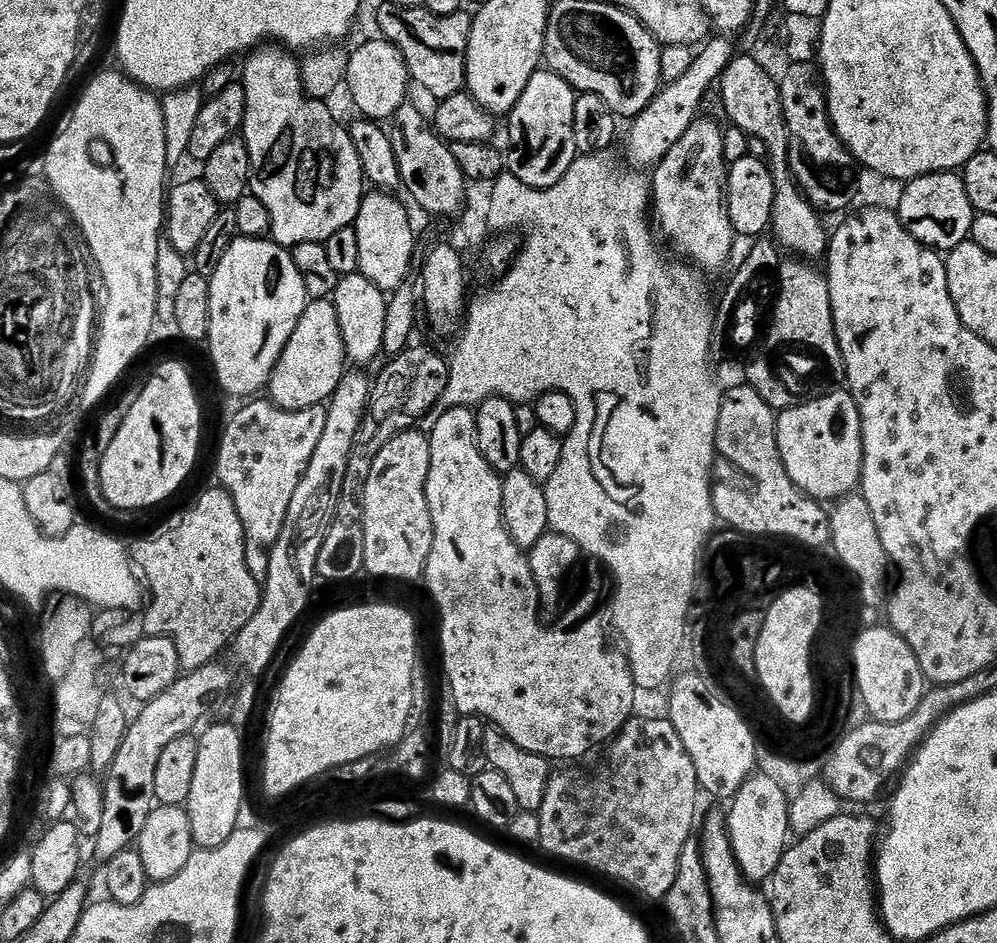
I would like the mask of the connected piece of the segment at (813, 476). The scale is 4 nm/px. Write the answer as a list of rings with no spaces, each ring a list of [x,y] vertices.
[[[847,390],[831,392],[826,394],[826,398],[788,406],[785,409],[785,412],[781,411],[776,418],[776,437],[778,450],[782,454],[782,462],[786,466],[786,474],[790,474],[794,486],[801,488],[813,500],[821,502],[835,502],[855,493],[860,483],[864,447],[862,446],[860,411],[852,393]]]

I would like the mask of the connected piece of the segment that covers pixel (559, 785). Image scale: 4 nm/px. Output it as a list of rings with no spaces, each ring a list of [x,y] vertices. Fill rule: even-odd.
[[[641,714],[633,715],[632,719],[626,722],[626,726],[622,726],[622,730],[619,732],[614,739],[608,741],[606,747],[603,749],[604,757],[597,762],[596,768],[580,768],[584,766],[568,766],[565,772],[557,771],[550,779],[548,779],[548,785],[546,786],[546,798],[542,798],[542,806],[538,813],[540,817],[540,839],[538,841],[539,847],[542,846],[546,851],[552,856],[557,856],[560,860],[565,860],[568,864],[577,864],[580,868],[589,868],[592,872],[597,872],[600,876],[609,876],[612,880],[617,880],[620,884],[625,884],[632,892],[637,892],[640,896],[645,896],[648,900],[656,900],[656,902],[663,901],[664,896],[670,890],[670,886],[674,886],[674,877],[678,875],[678,862],[682,858],[682,846],[686,846],[686,842],[693,839],[694,829],[698,824],[698,816],[696,820],[696,807],[700,804],[700,796],[702,797],[702,789],[700,783],[698,782],[698,770],[694,770],[694,761],[690,759],[690,754],[686,754],[686,746],[682,746],[682,738],[678,738],[678,730],[674,730],[674,726],[666,718],[661,718],[660,720],[656,716],[640,716]]]

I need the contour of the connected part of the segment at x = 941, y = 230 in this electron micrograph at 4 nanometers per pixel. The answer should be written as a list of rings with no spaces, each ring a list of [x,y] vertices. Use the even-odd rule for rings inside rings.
[[[932,172],[917,180],[907,181],[903,188],[898,215],[902,226],[906,226],[915,240],[941,254],[947,254],[971,237],[972,223],[978,213],[966,194],[963,175],[956,172]]]

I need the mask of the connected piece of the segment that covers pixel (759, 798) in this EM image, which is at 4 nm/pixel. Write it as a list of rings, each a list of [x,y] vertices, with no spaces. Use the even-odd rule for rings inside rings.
[[[753,774],[731,797],[729,808],[726,808],[726,819],[728,822],[728,833],[734,850],[734,858],[742,870],[742,874],[753,884],[760,886],[772,879],[774,870],[778,870],[778,862],[782,862],[784,851],[790,847],[790,829],[788,826],[788,806],[790,796],[784,790],[784,785],[779,784],[763,774]]]

